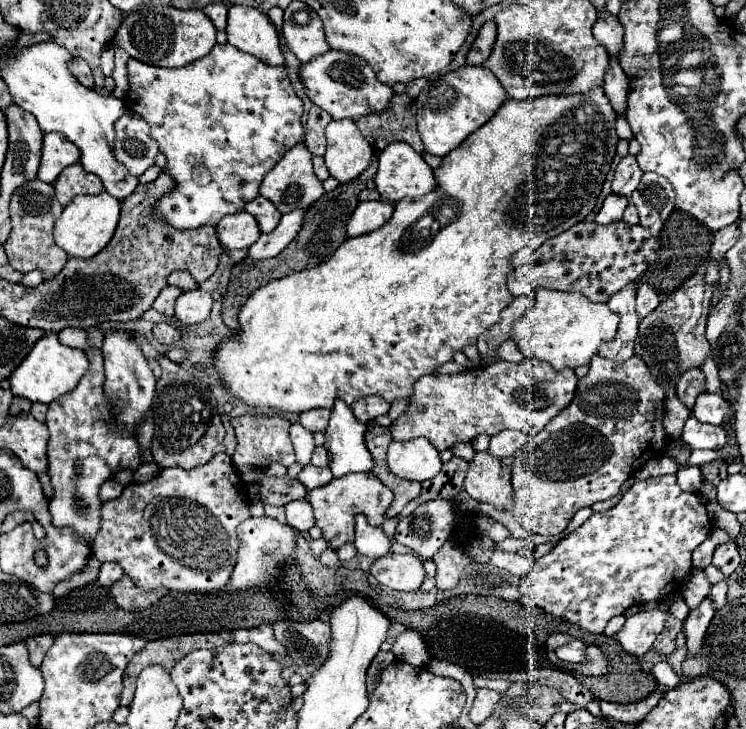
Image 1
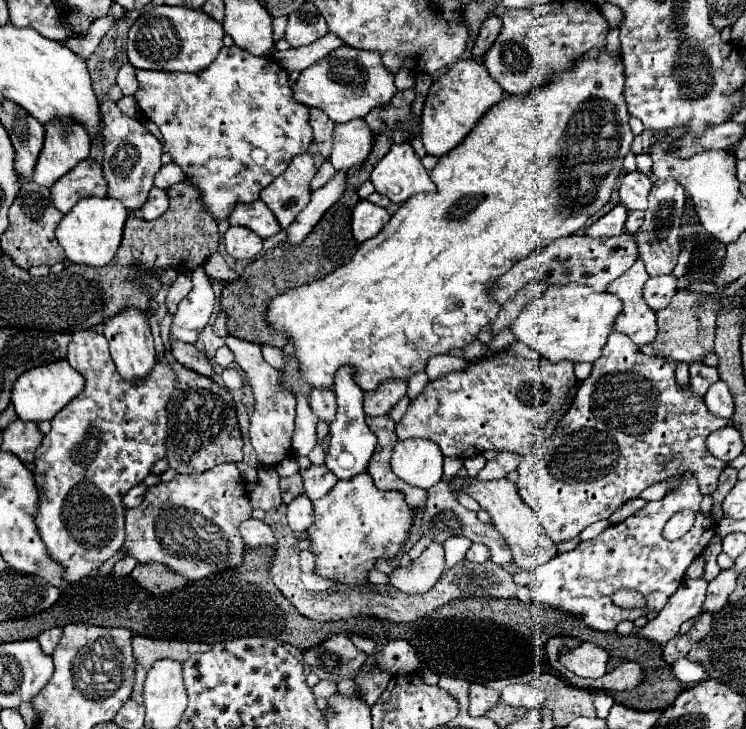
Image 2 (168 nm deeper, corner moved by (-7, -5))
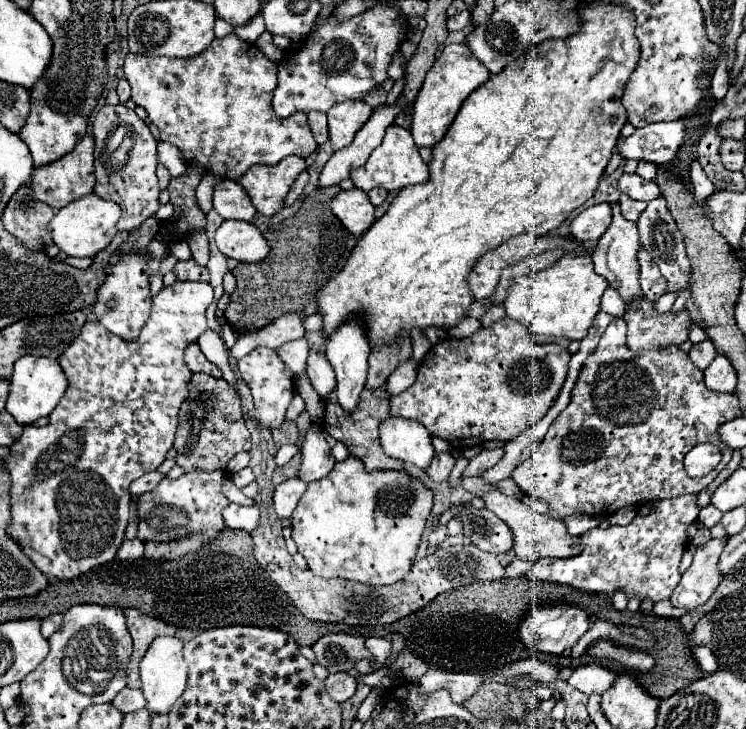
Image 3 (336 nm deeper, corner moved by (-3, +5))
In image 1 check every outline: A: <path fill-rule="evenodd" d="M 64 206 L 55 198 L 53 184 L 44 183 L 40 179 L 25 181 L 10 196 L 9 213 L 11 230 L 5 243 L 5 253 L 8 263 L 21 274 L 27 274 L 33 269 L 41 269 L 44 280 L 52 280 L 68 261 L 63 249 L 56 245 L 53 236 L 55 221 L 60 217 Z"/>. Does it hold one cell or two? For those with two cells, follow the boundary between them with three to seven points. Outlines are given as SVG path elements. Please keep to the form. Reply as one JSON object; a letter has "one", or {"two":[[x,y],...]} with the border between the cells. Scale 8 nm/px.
{"A":"one"}

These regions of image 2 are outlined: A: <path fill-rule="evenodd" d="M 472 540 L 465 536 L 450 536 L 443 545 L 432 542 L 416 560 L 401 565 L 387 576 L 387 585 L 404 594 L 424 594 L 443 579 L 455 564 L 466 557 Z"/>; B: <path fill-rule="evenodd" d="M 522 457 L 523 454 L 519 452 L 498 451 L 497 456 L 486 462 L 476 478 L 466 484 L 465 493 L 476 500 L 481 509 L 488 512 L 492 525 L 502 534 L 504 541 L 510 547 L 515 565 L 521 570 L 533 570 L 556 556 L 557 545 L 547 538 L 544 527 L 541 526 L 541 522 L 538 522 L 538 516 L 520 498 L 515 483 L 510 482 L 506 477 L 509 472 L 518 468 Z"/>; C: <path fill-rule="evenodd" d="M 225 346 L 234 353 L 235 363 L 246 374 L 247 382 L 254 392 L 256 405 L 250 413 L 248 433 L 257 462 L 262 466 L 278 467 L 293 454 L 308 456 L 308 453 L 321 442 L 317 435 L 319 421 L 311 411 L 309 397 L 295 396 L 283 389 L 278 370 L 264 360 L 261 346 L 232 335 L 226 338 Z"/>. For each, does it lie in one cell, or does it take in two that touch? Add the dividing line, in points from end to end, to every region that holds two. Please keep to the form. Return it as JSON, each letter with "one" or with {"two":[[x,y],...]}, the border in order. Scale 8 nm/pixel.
{"A":{"two":[[443,545],[444,564],[440,575],[441,578]]},"B":{"two":[[505,477],[488,480],[476,478]]},"C":{"two":[[296,396],[294,429],[291,442],[291,448],[294,453]]}}

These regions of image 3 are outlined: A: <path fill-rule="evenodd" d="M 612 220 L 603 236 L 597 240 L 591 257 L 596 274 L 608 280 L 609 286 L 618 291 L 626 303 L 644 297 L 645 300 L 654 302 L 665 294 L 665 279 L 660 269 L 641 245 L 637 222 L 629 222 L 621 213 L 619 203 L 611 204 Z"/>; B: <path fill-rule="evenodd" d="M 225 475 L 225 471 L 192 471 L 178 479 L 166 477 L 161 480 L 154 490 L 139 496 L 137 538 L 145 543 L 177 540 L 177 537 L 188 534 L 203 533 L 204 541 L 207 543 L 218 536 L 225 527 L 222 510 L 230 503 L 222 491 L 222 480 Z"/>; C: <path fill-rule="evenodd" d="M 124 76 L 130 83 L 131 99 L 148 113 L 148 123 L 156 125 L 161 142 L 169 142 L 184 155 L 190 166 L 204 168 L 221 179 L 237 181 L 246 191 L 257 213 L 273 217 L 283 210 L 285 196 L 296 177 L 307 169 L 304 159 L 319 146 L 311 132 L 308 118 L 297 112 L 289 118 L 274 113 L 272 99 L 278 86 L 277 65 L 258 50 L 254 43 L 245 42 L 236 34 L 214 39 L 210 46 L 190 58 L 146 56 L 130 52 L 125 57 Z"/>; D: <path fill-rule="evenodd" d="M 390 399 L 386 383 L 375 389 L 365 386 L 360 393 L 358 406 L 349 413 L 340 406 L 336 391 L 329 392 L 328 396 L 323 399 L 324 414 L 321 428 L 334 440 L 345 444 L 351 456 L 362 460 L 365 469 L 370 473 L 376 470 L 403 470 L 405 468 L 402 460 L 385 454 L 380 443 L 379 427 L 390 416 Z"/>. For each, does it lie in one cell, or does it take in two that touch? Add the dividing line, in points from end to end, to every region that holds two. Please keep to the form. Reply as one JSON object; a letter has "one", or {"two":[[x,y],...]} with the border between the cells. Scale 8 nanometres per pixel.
{"A":{"two":[[641,245],[637,249],[636,255],[639,265],[638,281],[641,296]]},"B":"one","C":{"two":[[304,158],[290,154],[272,164],[255,163],[237,181]]},"D":"one"}

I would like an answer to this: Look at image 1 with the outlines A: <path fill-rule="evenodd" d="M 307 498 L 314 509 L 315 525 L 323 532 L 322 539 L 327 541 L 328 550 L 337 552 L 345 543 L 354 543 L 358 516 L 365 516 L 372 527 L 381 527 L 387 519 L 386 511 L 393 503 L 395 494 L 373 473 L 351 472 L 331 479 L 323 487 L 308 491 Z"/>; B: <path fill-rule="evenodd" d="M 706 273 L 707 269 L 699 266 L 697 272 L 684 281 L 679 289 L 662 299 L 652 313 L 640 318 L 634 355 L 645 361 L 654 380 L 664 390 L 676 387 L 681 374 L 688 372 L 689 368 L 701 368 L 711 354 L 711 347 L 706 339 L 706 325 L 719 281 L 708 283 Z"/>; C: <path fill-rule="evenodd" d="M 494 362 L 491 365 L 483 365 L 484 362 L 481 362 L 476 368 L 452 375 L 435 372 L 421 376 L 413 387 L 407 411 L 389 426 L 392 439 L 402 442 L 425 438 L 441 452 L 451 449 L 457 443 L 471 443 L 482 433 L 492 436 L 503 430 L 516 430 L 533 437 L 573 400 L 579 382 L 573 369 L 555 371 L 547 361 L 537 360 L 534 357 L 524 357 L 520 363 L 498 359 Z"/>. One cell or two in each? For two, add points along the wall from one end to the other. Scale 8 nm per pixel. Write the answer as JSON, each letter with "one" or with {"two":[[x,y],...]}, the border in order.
{"A":"one","B":"one","C":"one"}

